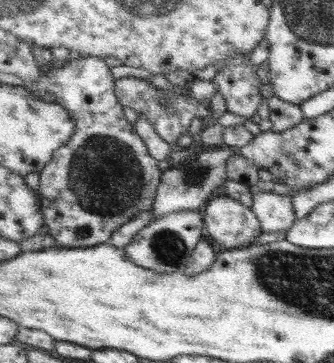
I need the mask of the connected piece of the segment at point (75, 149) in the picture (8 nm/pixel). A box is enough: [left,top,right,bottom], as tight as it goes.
[25,55,163,248]

